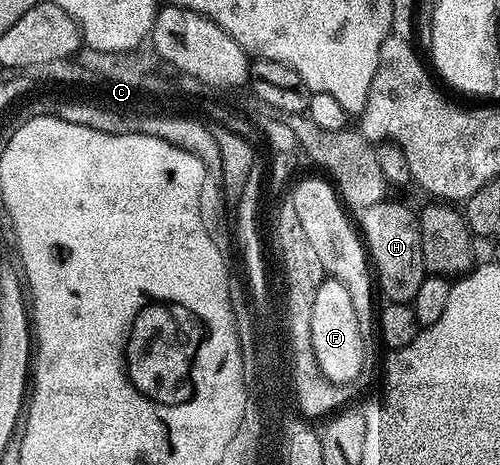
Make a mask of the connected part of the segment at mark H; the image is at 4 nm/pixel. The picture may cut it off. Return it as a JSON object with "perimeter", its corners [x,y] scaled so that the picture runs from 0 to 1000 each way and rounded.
{"perimeter":[[[760,434],[724,449],[722,514],[734,538],[756,626],[766,626],[780,652],[822,654],[850,591],[838,467],[806,439],[774,437]]]}

